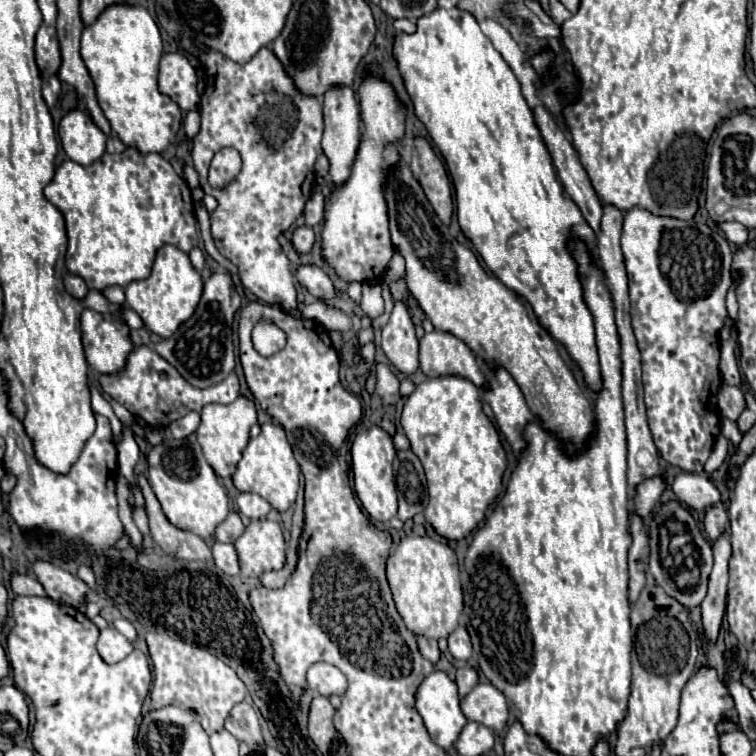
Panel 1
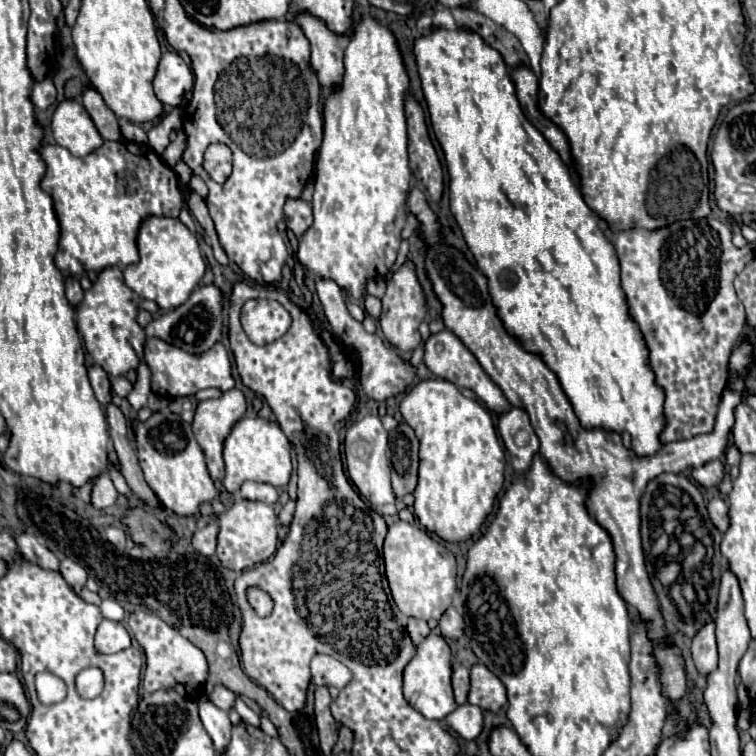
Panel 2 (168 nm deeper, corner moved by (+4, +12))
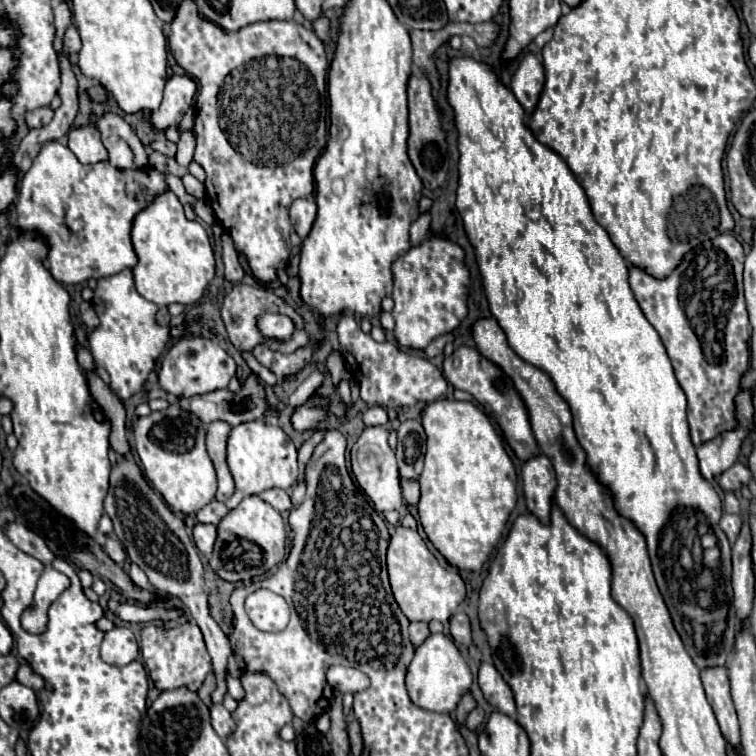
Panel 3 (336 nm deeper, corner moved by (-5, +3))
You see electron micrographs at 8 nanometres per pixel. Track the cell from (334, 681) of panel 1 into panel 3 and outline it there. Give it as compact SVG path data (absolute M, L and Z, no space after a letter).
M333 665L327 671L327 683L339 693L357 693L357 691L367 689L369 677L353 667Z

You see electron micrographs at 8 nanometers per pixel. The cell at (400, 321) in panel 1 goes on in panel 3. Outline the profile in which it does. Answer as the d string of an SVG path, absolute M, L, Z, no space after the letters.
M433 233L419 247L411 247L399 261L393 265L393 317L395 317L395 339L399 345L409 349L425 349L435 337L453 331L461 319L467 315L467 289L469 289L469 271L463 263L463 249L447 239L437 239Z

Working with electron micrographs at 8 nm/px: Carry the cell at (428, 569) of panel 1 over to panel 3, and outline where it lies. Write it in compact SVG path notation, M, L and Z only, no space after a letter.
M397 527L387 551L387 571L393 597L409 621L441 621L447 623L459 603L465 599L465 583L461 575L445 567L429 549L415 529Z

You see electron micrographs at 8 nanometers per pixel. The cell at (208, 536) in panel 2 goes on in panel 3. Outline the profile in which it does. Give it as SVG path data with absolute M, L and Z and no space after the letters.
M199 523L199 525L195 525L195 529L193 529L193 539L195 539L197 549L199 549L203 555L211 557L213 545L215 545L215 541L217 541L217 527L215 527L215 525L203 525L203 523Z

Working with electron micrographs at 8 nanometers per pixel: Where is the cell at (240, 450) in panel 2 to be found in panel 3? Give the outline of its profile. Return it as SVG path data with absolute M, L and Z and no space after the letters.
M263 421L241 423L231 429L227 441L227 463L235 479L235 493L225 503L227 509L235 509L243 497L259 495L265 489L291 489L297 481L297 449L293 441L275 425Z

